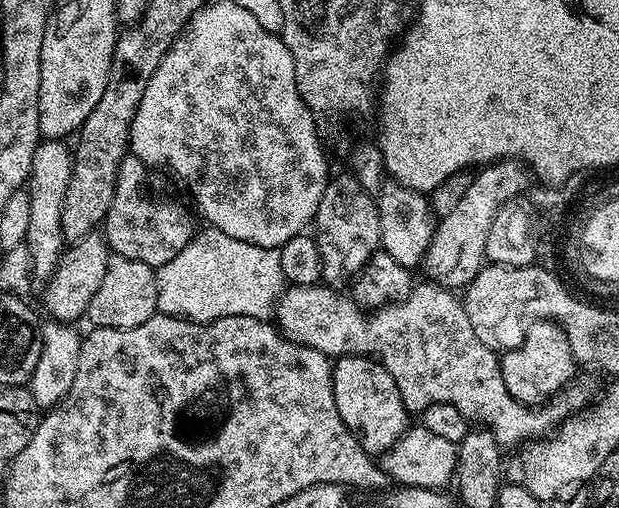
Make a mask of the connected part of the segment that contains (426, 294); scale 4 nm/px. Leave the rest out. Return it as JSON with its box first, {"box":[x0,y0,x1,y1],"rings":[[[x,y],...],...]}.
{"box":[274,283,593,447],"rings":[[[323,283],[288,285],[276,303],[274,321],[285,337],[299,345],[314,347],[329,359],[375,355],[380,364],[386,367],[386,371],[390,371],[409,414],[423,414],[430,403],[450,403],[458,407],[458,411],[462,411],[467,421],[490,430],[501,447],[520,447],[527,442],[543,439],[559,429],[565,419],[587,410],[593,404],[592,385],[588,381],[580,381],[581,379],[565,385],[543,405],[523,405],[518,399],[514,399],[514,395],[506,391],[506,383],[502,383],[500,357],[495,349],[486,347],[486,343],[482,343],[482,339],[474,335],[474,327],[470,327],[463,300],[453,290],[431,283],[423,284],[417,284],[406,299],[368,312],[361,309],[351,296],[344,294],[343,297],[340,294],[343,292]]]}

